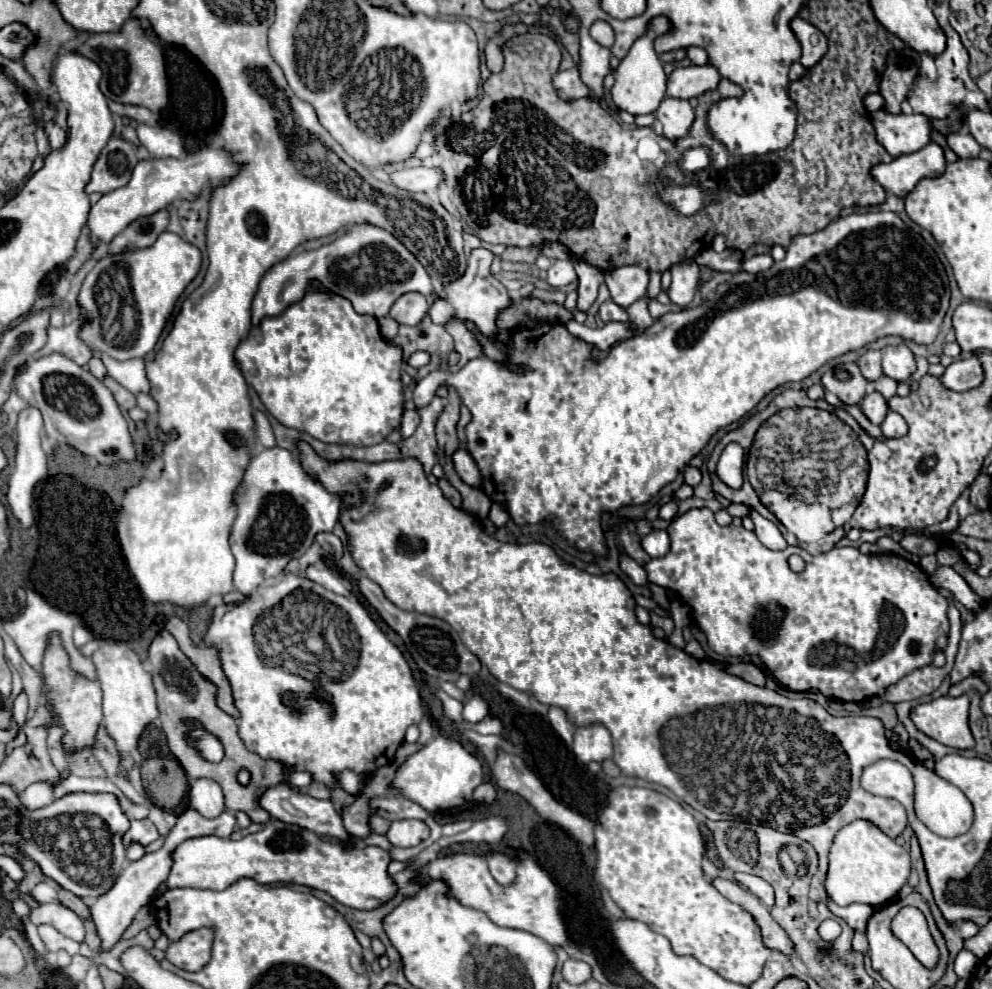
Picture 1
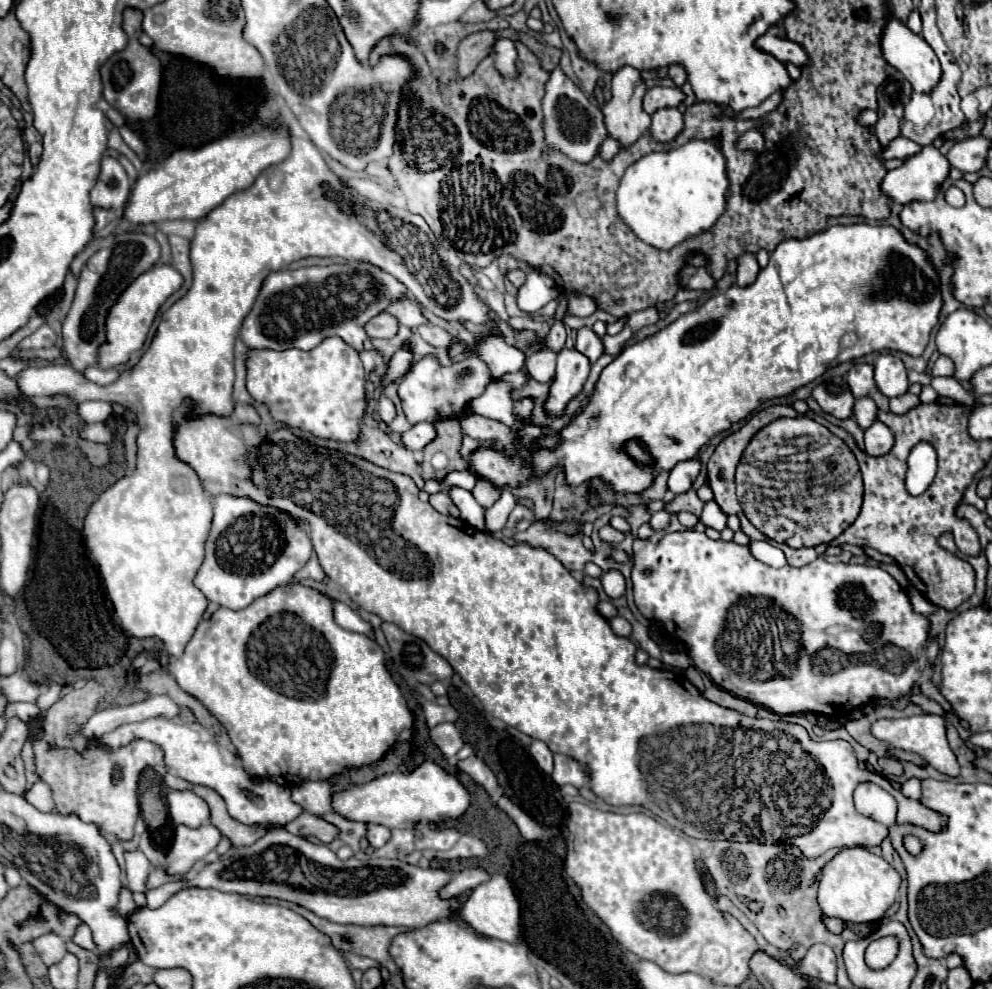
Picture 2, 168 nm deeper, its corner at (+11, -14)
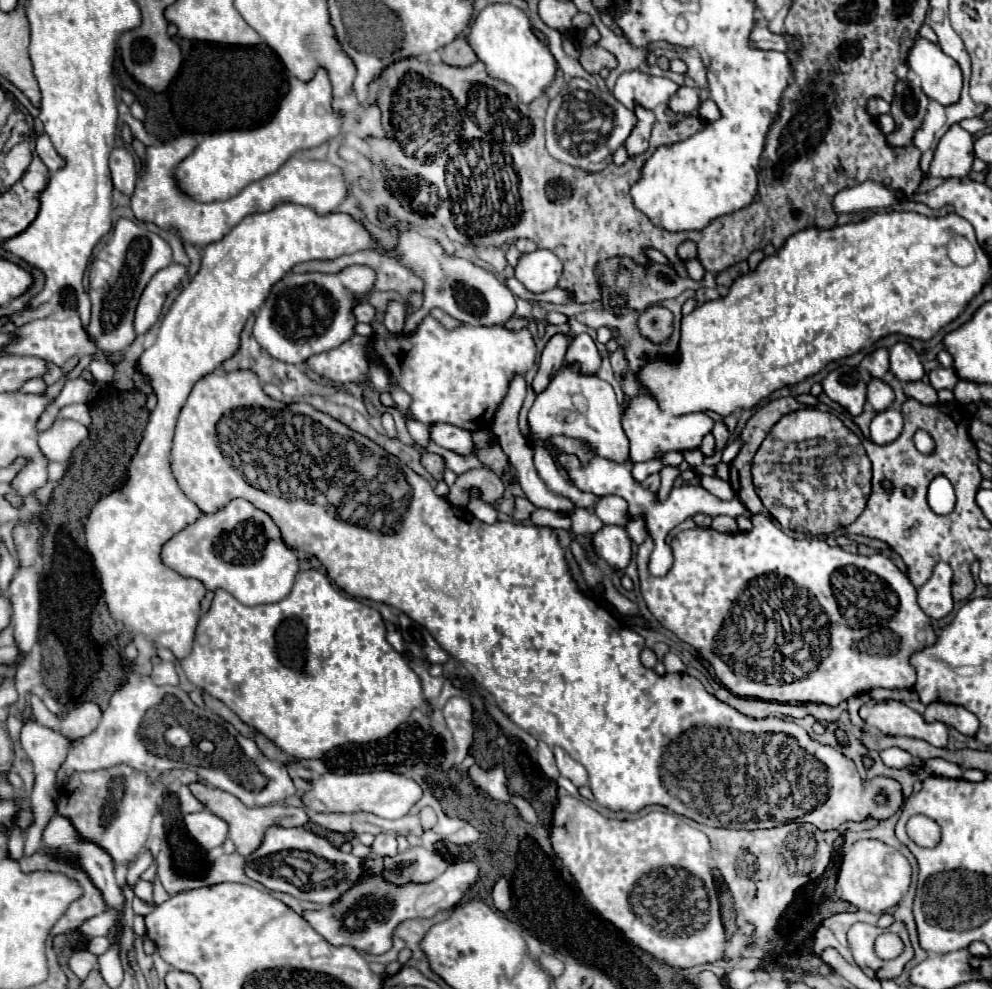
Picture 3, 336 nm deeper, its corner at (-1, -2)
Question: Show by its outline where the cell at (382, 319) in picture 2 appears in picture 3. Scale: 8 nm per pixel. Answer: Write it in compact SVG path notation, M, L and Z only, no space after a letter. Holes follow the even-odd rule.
M357 304L353 314L359 322L373 322L375 320L375 308L371 304Z

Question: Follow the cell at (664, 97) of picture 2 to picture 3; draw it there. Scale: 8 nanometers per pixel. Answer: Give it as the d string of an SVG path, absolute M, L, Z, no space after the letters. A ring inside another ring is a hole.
M633 70L617 78L613 96L629 110L633 108L633 100L639 102L643 108L651 110L657 106L665 106L677 90L679 90L679 84L675 84L669 78L655 78L655 76L643 74L641 70Z

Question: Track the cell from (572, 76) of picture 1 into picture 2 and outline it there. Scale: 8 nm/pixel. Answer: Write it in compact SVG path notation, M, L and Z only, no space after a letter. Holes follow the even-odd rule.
M555 68L551 72L549 82L545 84L545 98L543 98L543 130L545 130L545 152L555 150L571 158L579 164L589 164L601 142L607 138L607 128L603 122L603 112L599 106L591 104L587 96L561 72Z

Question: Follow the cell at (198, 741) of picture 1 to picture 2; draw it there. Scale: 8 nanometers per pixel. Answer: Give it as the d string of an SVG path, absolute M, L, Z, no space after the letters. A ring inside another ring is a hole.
M155 716L155 718L141 720L141 722L121 724L115 730L103 734L97 742L101 744L101 748L115 752L121 746L127 746L137 738L149 740L155 746L159 746L163 750L165 766L169 770L177 770L179 778L191 784L199 784L199 786L207 786L215 790L227 802L227 810L231 818L235 818L241 824L261 824L267 828L275 828L275 826L285 826L287 822L295 820L303 812L303 808L291 800L291 790L287 786L281 786L273 780L263 780L255 784L253 778L241 766L227 764L223 760L219 746L211 738L189 728L187 724L181 724L163 716Z

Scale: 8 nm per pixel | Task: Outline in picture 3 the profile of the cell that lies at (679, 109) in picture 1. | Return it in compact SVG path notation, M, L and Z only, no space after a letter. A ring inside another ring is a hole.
M681 86L669 100L669 110L673 110L675 114L681 116L689 116L695 114L699 108L699 98L697 98L697 88L689 88L689 86Z

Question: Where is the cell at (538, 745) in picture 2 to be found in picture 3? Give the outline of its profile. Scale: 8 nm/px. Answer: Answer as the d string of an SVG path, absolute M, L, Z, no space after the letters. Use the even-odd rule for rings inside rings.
M539 742L539 748L537 748L537 762L539 762L541 770L543 770L549 778L553 778L553 780L559 778L559 770L557 770L557 764L555 764L553 750L551 750L547 744L543 744L543 742Z

